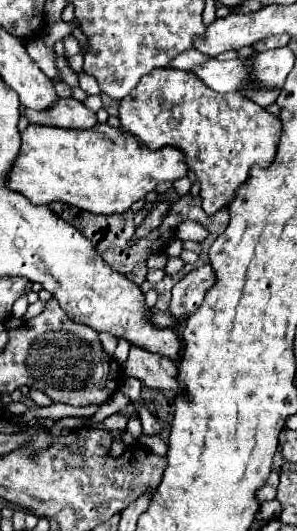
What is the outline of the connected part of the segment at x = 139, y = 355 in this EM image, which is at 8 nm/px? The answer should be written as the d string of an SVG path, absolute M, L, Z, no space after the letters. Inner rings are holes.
M131 346L121 368L127 376L139 378L149 388L161 388L165 394L177 394L181 390L181 384L177 382L177 366L169 358L153 354L141 346Z

